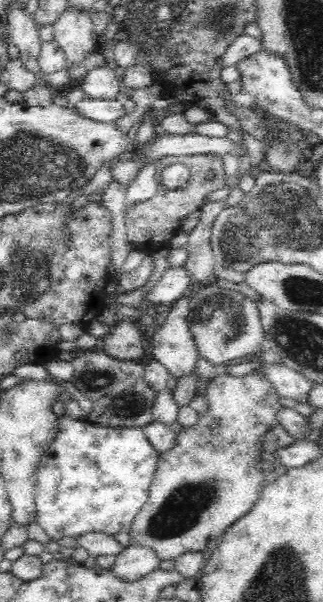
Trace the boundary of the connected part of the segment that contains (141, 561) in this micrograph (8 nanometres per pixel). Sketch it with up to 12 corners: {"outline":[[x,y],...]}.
{"outline":[[131,543],[116,555],[120,579],[140,579],[162,559],[151,547]]}

